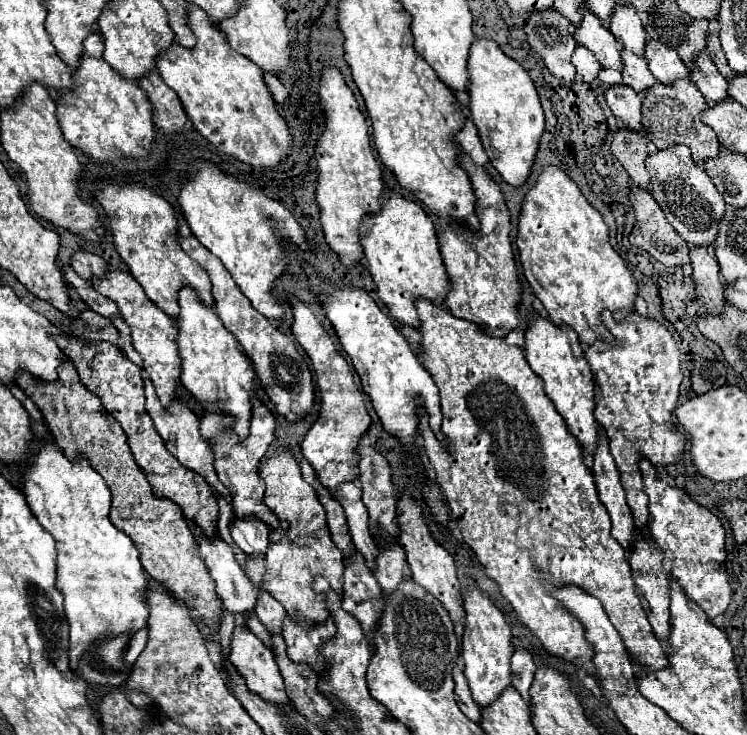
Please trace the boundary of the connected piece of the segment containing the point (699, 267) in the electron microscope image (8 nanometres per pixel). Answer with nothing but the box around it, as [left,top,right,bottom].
[690,245,726,313]

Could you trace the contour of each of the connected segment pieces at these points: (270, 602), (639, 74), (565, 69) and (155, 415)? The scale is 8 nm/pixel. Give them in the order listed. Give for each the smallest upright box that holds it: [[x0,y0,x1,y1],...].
[[256,589,286,635],[620,49,656,91],[524,9,576,85],[144,381,232,503]]

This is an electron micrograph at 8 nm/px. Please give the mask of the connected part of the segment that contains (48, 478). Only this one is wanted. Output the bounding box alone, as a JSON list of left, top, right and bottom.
[24,441,148,669]

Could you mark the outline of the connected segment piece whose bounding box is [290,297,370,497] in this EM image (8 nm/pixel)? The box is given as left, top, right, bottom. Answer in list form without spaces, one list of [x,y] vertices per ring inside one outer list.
[[[290,297],[290,303],[292,303],[292,311],[294,311],[292,333],[294,333],[296,341],[302,345],[302,349],[308,353],[308,357],[312,359],[316,383],[318,383],[318,389],[322,395],[320,417],[312,425],[308,435],[304,437],[302,453],[304,453],[306,461],[314,467],[320,483],[330,491],[332,497],[336,497],[336,489],[342,483],[358,479],[360,457],[356,455],[356,447],[360,443],[360,437],[368,431],[370,415],[366,411],[362,393],[354,385],[352,371],[348,367],[346,359],[338,353],[330,335],[324,331],[324,327],[316,321],[312,311],[304,303],[300,303],[296,297]]]

